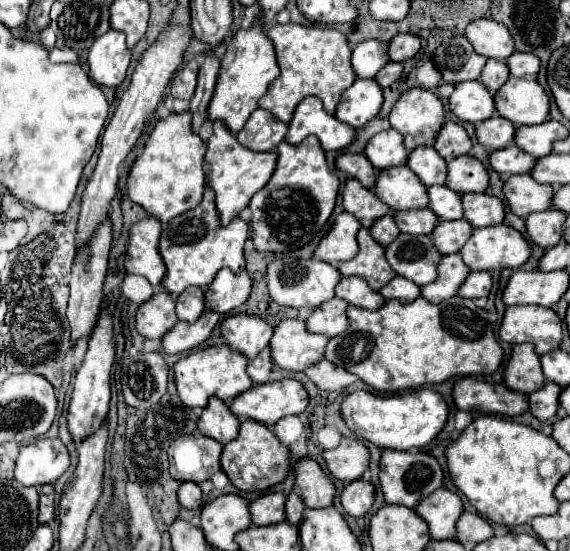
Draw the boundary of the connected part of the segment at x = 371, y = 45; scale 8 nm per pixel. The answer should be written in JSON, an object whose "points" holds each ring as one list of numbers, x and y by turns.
{"points":[[370,39,352,51,352,67,360,79,372,79,390,61,388,43]]}

